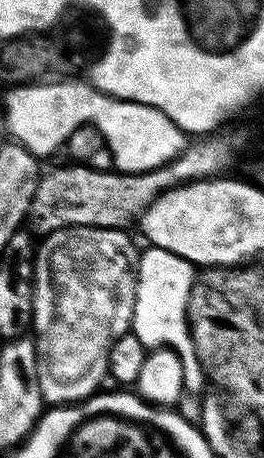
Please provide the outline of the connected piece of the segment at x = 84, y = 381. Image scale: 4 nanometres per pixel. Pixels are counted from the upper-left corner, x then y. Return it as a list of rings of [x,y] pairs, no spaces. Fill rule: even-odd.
[[[61,228],[59,230],[48,232],[42,239],[43,245],[36,250],[33,259],[33,295],[32,295],[32,311],[33,322],[31,329],[35,337],[33,336],[33,344],[36,353],[36,365],[38,367],[38,383],[40,387],[40,393],[42,400],[50,406],[62,406],[71,405],[75,402],[82,402],[88,398],[92,398],[102,387],[101,383],[109,375],[109,357],[115,342],[120,339],[126,332],[130,330],[133,320],[133,303],[136,295],[136,276],[133,272],[133,265],[128,255],[136,254],[132,244],[133,241],[129,235],[130,232],[123,230],[122,228],[106,228],[99,234],[91,233],[78,233],[68,228]]]

